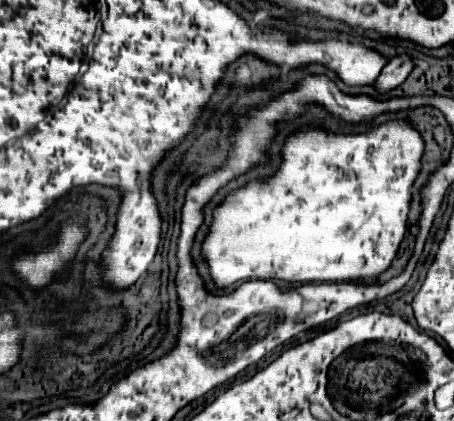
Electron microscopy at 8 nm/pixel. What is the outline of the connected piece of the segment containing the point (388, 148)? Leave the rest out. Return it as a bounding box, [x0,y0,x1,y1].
[203,120,423,286]

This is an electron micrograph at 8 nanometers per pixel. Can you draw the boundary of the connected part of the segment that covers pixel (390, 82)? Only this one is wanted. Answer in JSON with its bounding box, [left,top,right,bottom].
[375,56,413,94]

